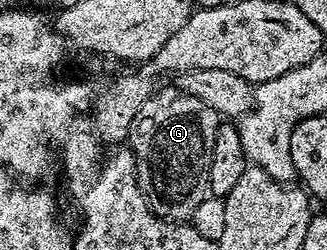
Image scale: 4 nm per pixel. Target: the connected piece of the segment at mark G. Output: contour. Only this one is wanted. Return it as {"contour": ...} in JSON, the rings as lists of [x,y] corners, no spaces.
{"contour":[[[174,85],[164,88],[159,95],[151,94],[140,105],[130,126],[128,150],[133,153],[136,160],[138,188],[142,190],[146,204],[154,210],[159,219],[193,220],[196,205],[200,205],[200,201],[208,198],[210,154],[219,122],[218,114],[208,105],[204,105],[204,101],[196,101],[196,97],[185,95]]]}

